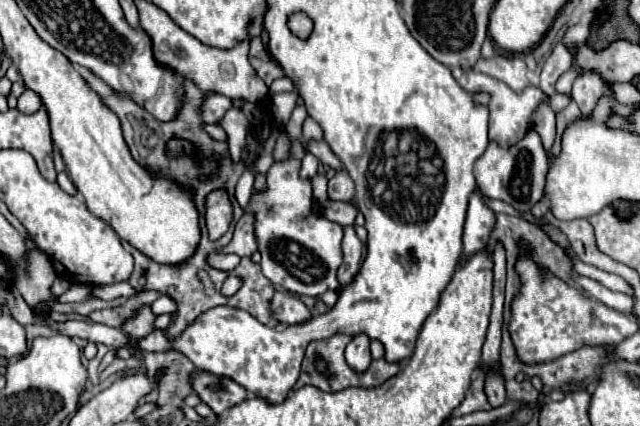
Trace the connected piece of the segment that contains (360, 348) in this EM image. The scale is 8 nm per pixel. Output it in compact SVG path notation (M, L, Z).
M367 335L353 337L345 349L345 359L351 369L357 369L357 373L361 373L361 369L369 369L369 361L371 361L369 337Z

